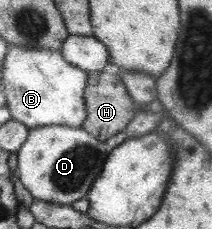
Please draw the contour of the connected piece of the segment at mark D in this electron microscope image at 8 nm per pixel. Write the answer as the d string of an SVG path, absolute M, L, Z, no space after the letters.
M40 126L28 130L23 144L16 150L16 173L19 182L29 192L31 198L43 200L49 204L71 204L86 196L93 180L101 172L104 161L108 156L109 148L106 143L99 142L82 128L67 126Z

